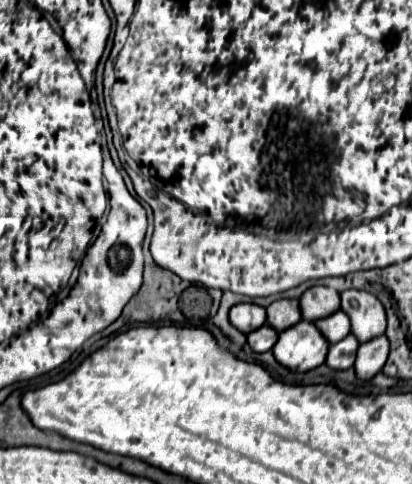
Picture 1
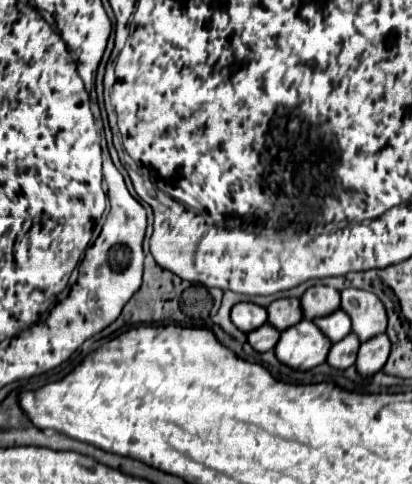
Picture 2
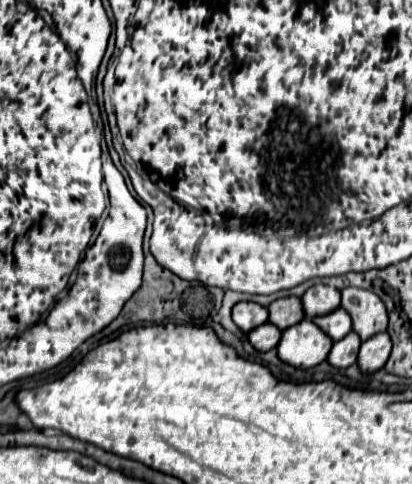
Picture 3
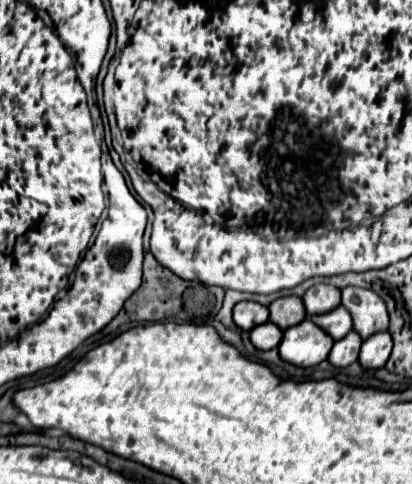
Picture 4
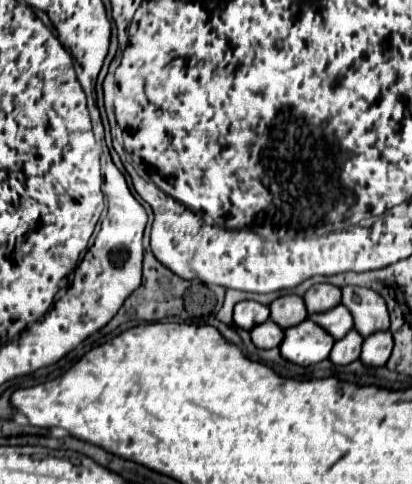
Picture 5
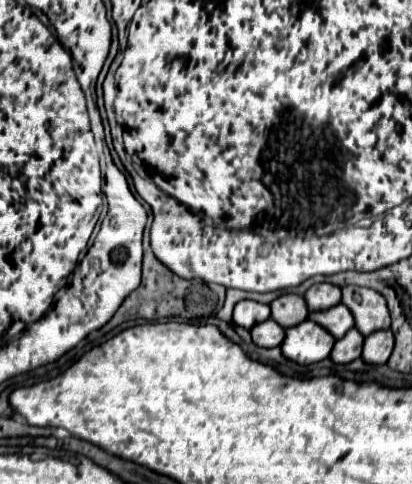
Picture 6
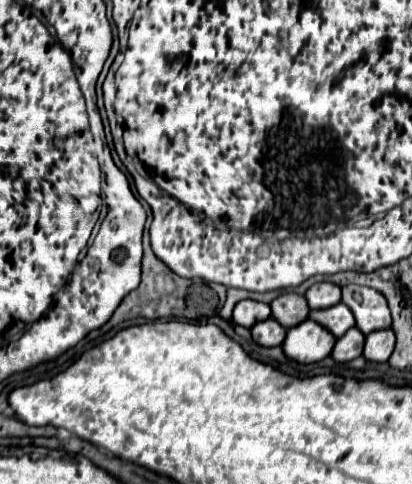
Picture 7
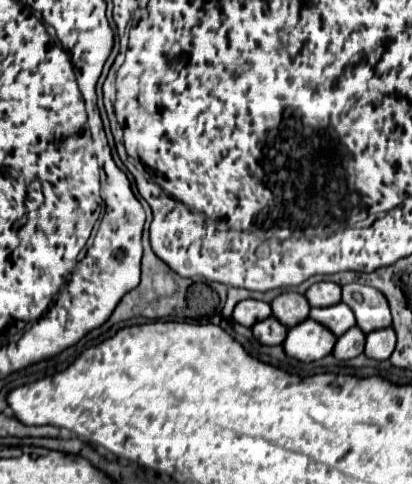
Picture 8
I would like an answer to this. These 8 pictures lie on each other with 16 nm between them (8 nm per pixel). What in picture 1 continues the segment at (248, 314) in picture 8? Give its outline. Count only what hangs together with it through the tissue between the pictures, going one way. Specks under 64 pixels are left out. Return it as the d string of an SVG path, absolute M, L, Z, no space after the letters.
M236 304L230 310L230 322L244 334L266 324L266 310L256 304Z

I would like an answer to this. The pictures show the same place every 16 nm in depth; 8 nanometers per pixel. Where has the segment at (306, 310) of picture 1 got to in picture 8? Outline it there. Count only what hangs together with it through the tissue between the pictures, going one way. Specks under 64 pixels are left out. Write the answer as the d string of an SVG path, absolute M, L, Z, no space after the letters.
M334 282L312 284L306 292L306 298L308 298L310 306L314 306L314 308L334 306L334 304L340 302L340 286L334 284Z

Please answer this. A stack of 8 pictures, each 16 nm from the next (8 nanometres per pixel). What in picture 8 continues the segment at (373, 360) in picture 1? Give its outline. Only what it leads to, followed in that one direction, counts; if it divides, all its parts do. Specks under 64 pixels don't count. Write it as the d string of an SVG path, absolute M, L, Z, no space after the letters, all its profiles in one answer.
M390 326L390 328L368 334L364 354L374 360L386 360L394 352L394 346L396 346L396 332Z

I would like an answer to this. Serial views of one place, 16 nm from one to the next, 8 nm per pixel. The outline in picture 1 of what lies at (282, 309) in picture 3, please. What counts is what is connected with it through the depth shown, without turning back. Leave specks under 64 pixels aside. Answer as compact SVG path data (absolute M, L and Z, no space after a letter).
M296 298L276 300L276 302L272 302L266 308L266 312L268 312L268 320L266 322L272 328L276 328L278 332L282 332L282 330L286 330L286 328L290 328L290 326L294 326L296 322L302 320L302 316L300 316L300 304L298 304Z

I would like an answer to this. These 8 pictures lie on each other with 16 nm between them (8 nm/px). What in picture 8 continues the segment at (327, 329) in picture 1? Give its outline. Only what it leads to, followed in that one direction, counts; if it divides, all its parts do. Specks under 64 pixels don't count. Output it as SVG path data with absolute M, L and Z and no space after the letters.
M338 302L332 308L312 308L310 318L330 328L336 336L342 336L348 328L356 324L354 312L344 302Z

